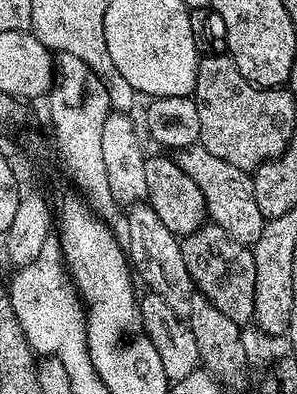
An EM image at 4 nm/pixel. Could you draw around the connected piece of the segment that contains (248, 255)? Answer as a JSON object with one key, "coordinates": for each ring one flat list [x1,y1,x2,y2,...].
{"coordinates":[[207,224,196,232,185,235,181,239,184,252,184,264,188,264,190,279,194,281,194,289,204,295,228,320,237,326,249,327,254,321,256,308,256,264,254,251,249,246,241,246,224,228]]}

